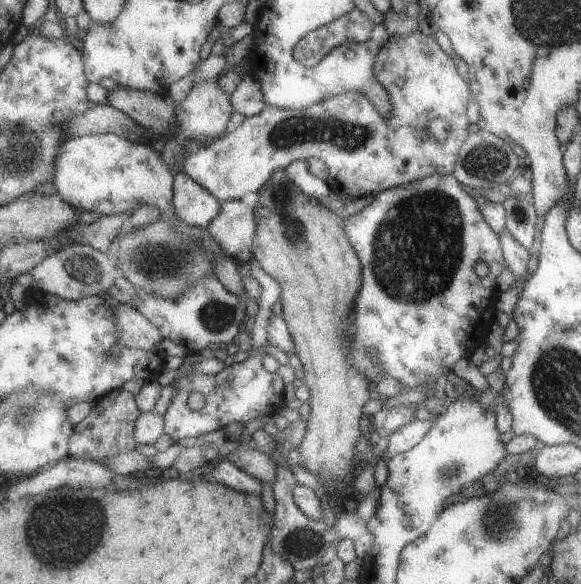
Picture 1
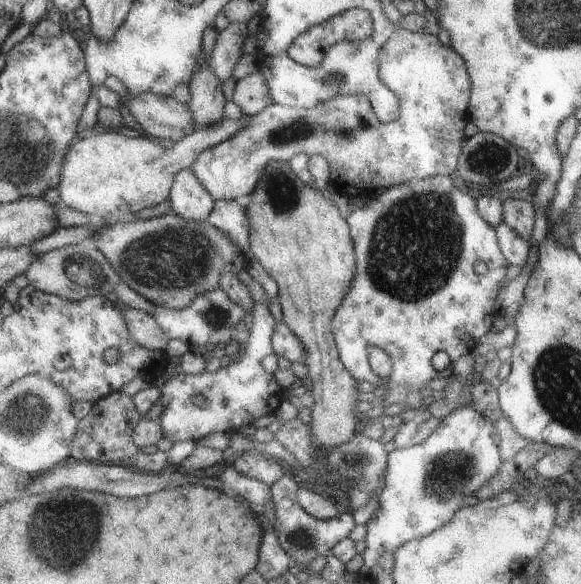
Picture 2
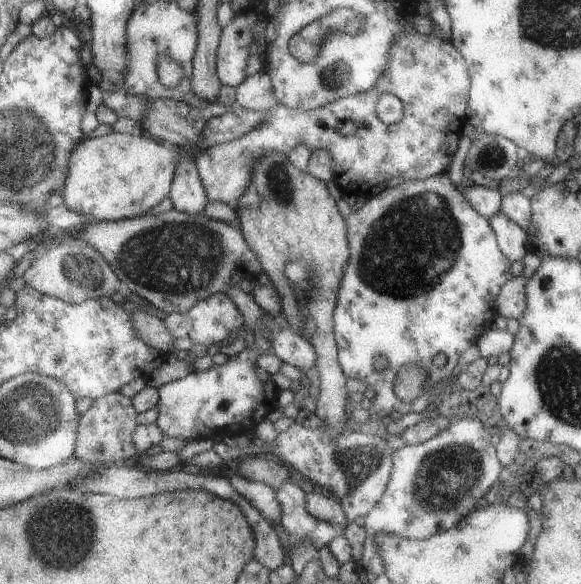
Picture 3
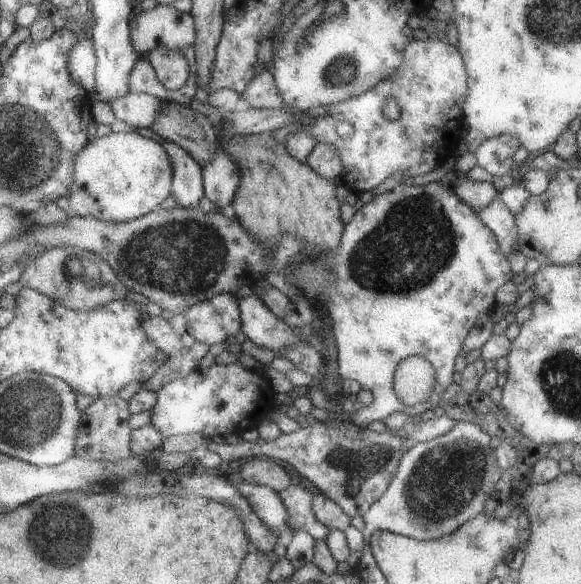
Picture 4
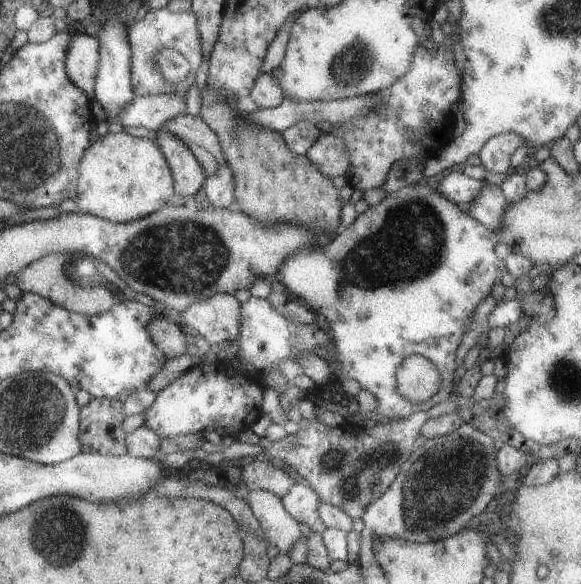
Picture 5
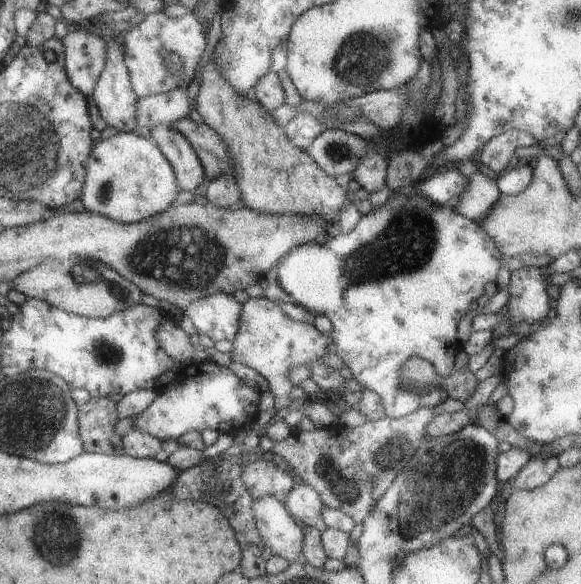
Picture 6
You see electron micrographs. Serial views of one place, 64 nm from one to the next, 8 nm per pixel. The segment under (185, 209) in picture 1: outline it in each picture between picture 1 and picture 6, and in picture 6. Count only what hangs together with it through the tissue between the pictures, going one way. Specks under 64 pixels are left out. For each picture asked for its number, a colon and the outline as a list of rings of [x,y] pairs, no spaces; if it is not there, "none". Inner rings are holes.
2: [[[183,170],[175,178],[169,202],[175,216],[205,224],[215,210],[217,198],[213,198],[213,194],[199,182],[199,178],[191,170]]]
3: [[[183,162],[177,170],[177,178],[173,184],[173,192],[169,196],[175,210],[199,216],[205,214],[211,198],[205,190],[205,182],[201,180],[201,174],[197,170],[195,162]]]
4: [[[165,142],[163,144],[171,158],[175,168],[175,180],[173,180],[173,198],[179,208],[199,208],[201,200],[205,198],[205,174],[203,166],[189,154],[183,146]]]
5: [[[157,132],[157,134],[161,152],[165,152],[165,158],[173,168],[175,194],[181,196],[185,204],[195,204],[201,190],[205,190],[205,176],[207,176],[205,168],[181,140],[177,140],[167,132]]]
6: [[[157,126],[151,138],[169,160],[175,176],[179,192],[195,192],[205,180],[205,164],[201,164],[197,152],[189,144],[189,138],[175,132],[171,126]]]

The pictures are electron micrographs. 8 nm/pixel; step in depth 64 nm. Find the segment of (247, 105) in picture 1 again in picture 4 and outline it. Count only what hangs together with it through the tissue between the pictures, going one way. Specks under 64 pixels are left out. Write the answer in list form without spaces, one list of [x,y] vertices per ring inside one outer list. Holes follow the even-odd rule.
[[[271,72],[257,74],[249,84],[249,88],[241,94],[241,98],[251,108],[259,108],[259,110],[283,110],[287,106],[285,100],[281,98],[275,76]]]

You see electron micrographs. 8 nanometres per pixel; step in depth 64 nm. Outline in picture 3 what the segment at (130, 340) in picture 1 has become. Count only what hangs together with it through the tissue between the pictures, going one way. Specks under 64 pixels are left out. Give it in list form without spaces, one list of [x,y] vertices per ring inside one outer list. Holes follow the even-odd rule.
[[[137,310],[131,316],[133,316],[133,324],[135,324],[135,330],[137,330],[137,336],[145,344],[149,344],[151,348],[161,350],[161,352],[171,352],[175,336],[167,330],[167,326],[165,326],[165,322],[161,318],[145,314],[143,310]]]

